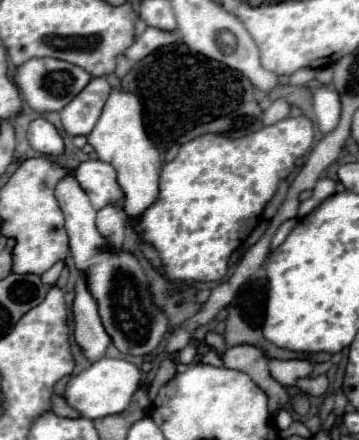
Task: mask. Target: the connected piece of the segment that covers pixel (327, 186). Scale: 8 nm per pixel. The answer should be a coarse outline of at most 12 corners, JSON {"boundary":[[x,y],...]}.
{"boundary":[[320,179],[312,199],[302,203],[298,215],[304,217],[334,193],[332,179]]}

